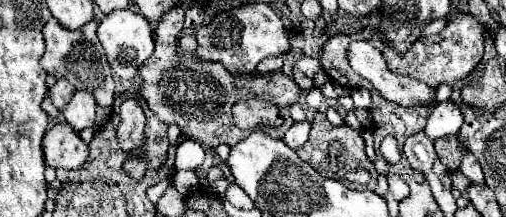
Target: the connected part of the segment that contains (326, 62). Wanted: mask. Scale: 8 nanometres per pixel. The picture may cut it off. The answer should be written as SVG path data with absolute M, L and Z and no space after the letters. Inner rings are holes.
M335 35L331 37L323 49L321 49L321 65L325 69L325 73L341 83L343 87L365 87L365 89L373 89L373 85L359 77L357 73L351 71L349 61L347 61L347 45L349 45L349 37L347 35Z

